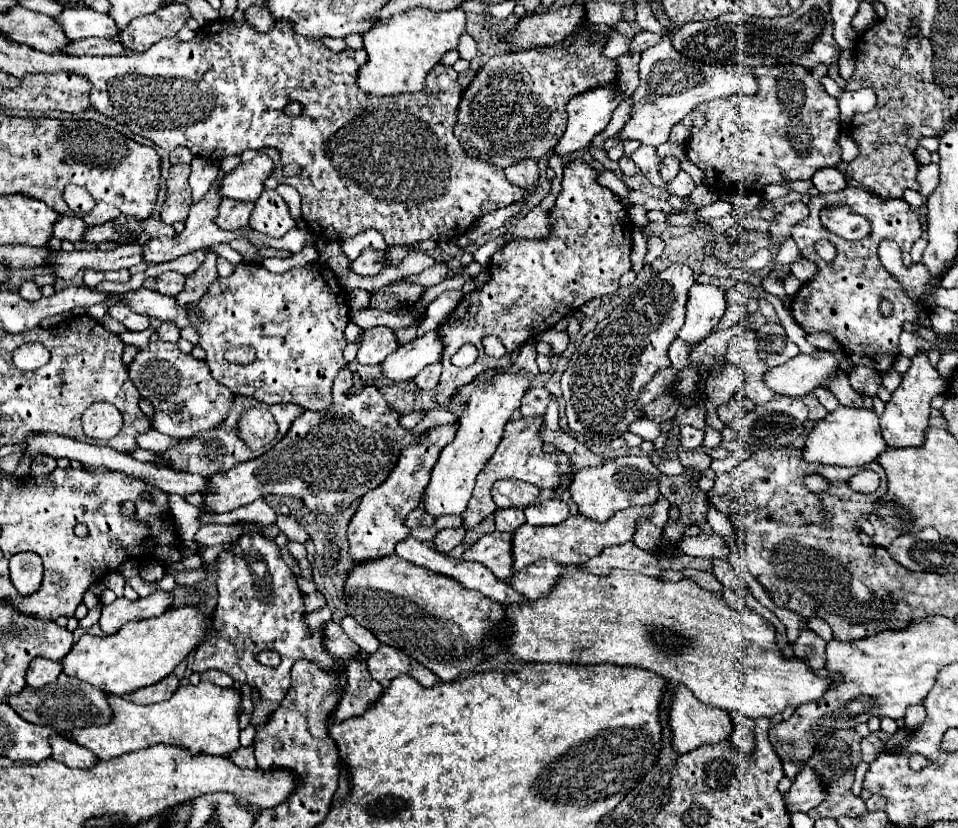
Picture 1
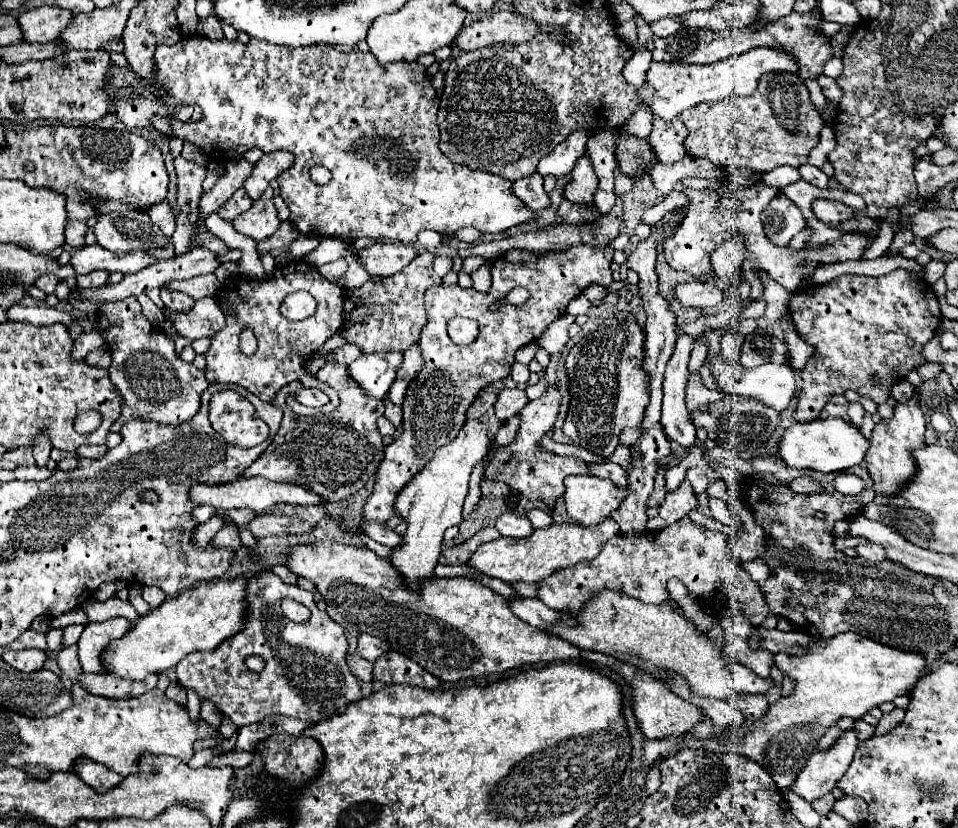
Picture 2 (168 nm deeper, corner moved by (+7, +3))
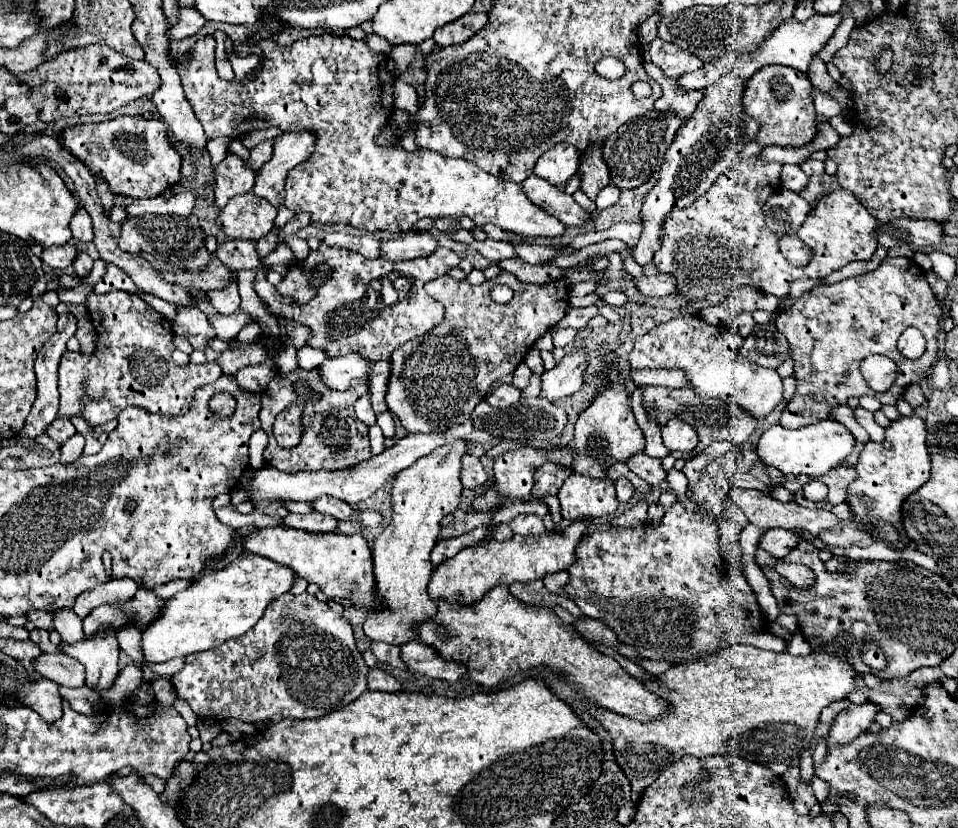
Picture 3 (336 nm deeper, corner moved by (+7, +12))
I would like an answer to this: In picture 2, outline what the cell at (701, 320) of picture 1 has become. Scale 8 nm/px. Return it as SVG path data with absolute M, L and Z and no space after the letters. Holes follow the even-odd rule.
M679 335L677 345L673 351L673 357L667 363L665 381L663 381L663 413L661 413L661 425L667 435L667 439L691 447L695 443L695 425L689 419L689 411L685 407L685 385L687 385L687 363L689 353L693 351L693 337L691 335Z

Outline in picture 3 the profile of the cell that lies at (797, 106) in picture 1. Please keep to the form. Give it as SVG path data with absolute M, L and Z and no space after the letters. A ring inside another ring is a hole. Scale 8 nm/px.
M765 66L745 84L743 92L745 114L759 122L759 132L753 138L763 148L769 146L793 146L801 148L813 140L817 132L815 106L813 106L813 86L809 84L807 74L797 72L785 66Z

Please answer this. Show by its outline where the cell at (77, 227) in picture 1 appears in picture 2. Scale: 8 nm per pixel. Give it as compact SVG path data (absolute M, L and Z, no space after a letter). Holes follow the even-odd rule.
M69 221L65 229L65 239L67 245L73 249L79 249L85 245L85 235L87 235L87 223L85 221Z

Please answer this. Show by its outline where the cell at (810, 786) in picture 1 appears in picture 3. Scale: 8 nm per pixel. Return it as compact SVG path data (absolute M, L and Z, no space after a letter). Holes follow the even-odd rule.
M851 704L847 710L839 712L835 722L831 724L829 736L827 736L827 748L831 746L845 746L849 742L853 742L853 738L857 738L861 732L865 732L869 728L869 724L875 720L875 714L879 710L873 704L863 704L863 706L855 706Z

